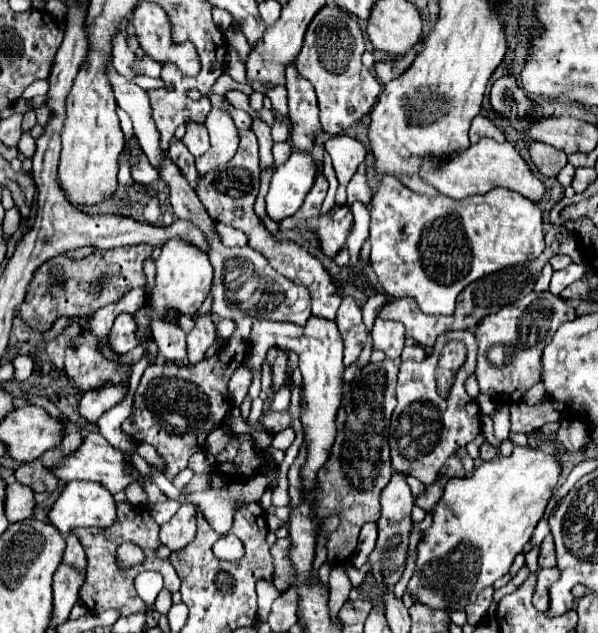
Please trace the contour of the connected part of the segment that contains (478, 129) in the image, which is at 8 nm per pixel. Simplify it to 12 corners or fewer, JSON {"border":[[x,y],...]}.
{"border":[[477,115],[471,123],[471,143],[491,137],[499,143],[503,135],[487,117]]}

